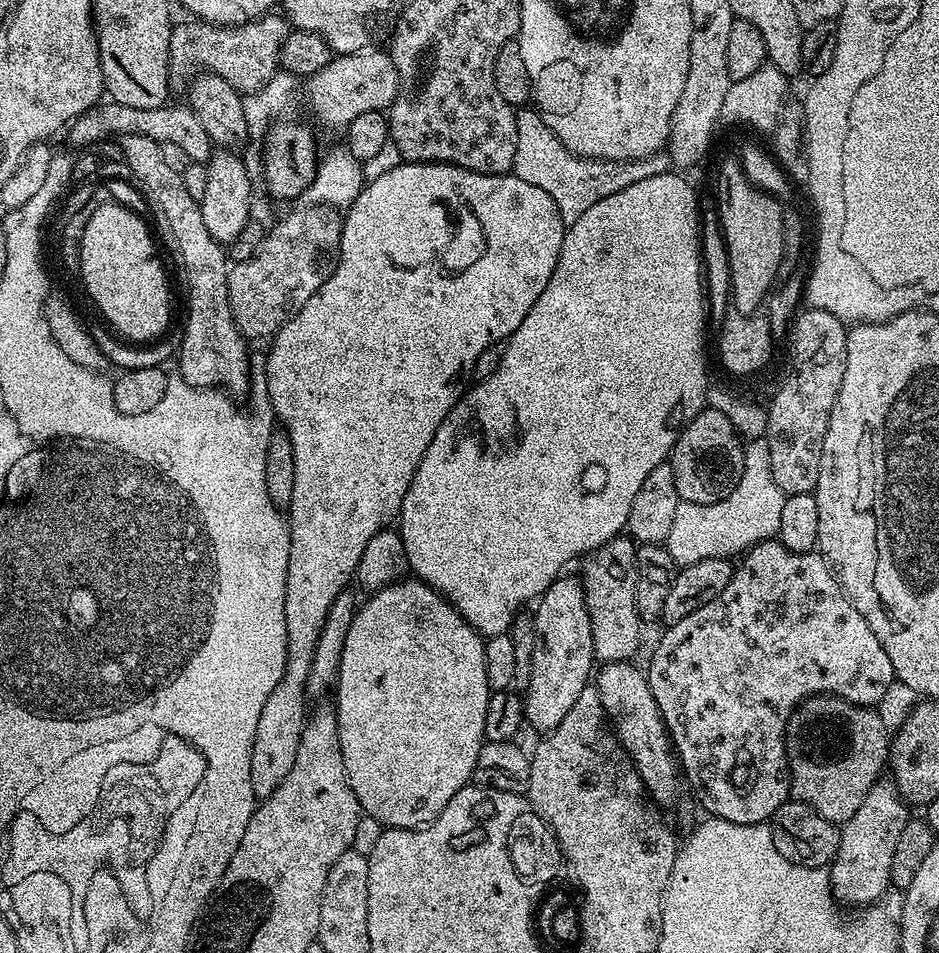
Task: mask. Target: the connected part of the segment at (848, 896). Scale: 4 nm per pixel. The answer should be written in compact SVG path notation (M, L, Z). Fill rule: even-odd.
M881 778L862 798L858 814L850 818L840 828L840 845L836 857L830 865L832 894L841 905L871 906L885 898L884 891L889 891L892 875L890 866L894 866L894 846L898 846L898 837L906 830L910 819L909 805L901 796L891 779Z

